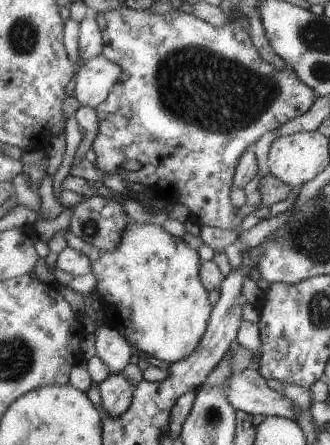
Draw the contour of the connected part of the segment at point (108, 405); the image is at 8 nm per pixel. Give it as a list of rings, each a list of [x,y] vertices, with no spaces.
[[[110,373],[100,384],[103,409],[113,417],[121,415],[132,404],[134,384],[120,373]]]

